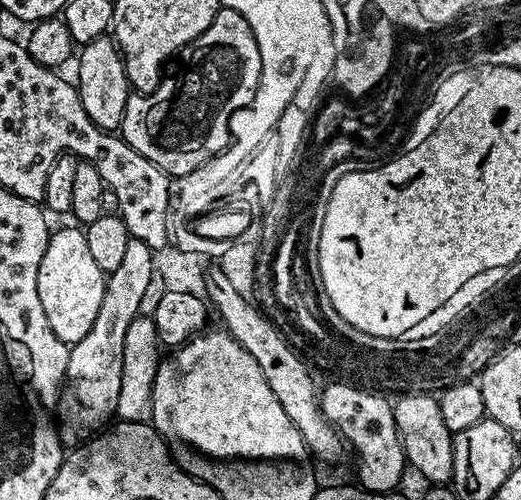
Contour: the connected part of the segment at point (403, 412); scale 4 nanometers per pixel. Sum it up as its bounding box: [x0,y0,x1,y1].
[392,392,454,483]

